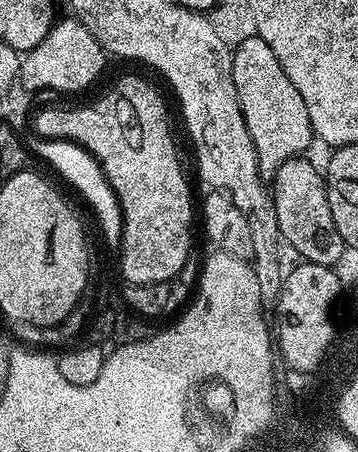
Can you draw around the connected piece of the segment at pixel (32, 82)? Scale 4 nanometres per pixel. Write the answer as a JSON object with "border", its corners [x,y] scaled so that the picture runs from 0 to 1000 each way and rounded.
{"border":[[[212,40],[162,42],[140,62],[131,84],[59,124],[53,186],[81,208],[134,195],[168,208],[226,204],[268,181],[271,166],[293,150],[293,133],[299,117],[246,71],[232,49]]]}

